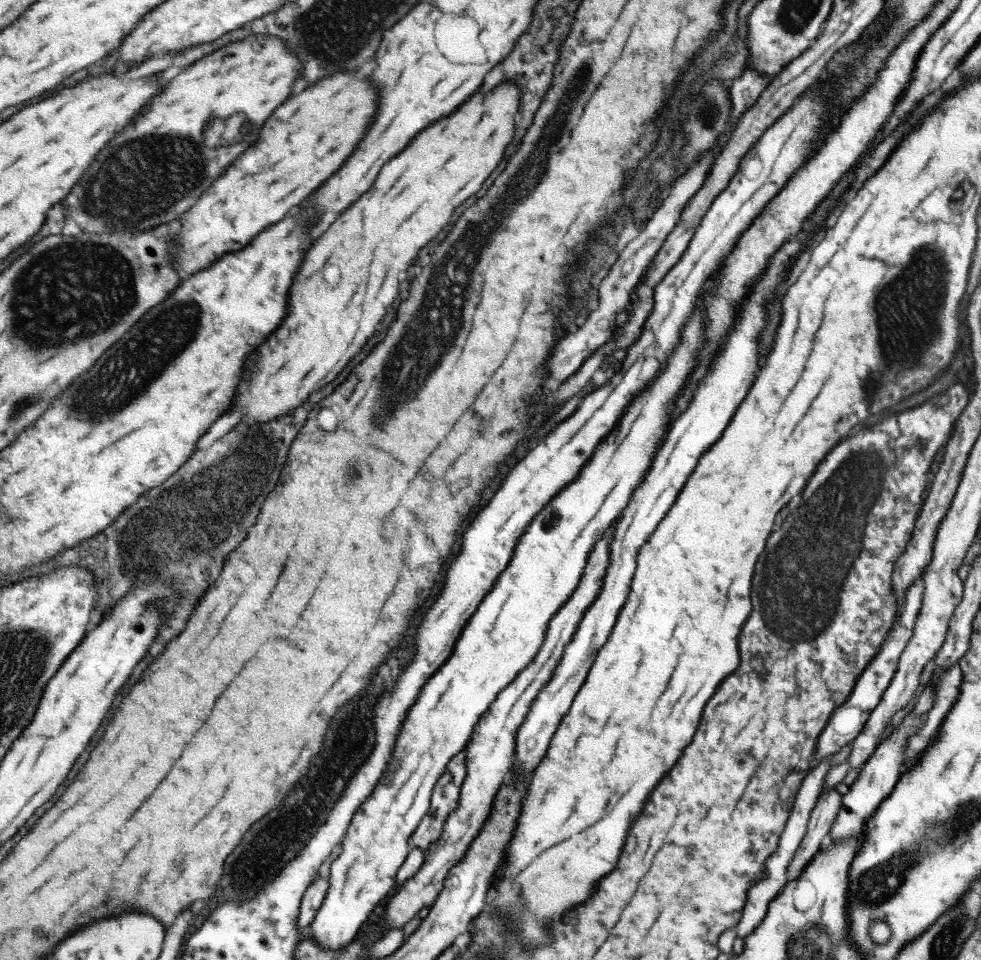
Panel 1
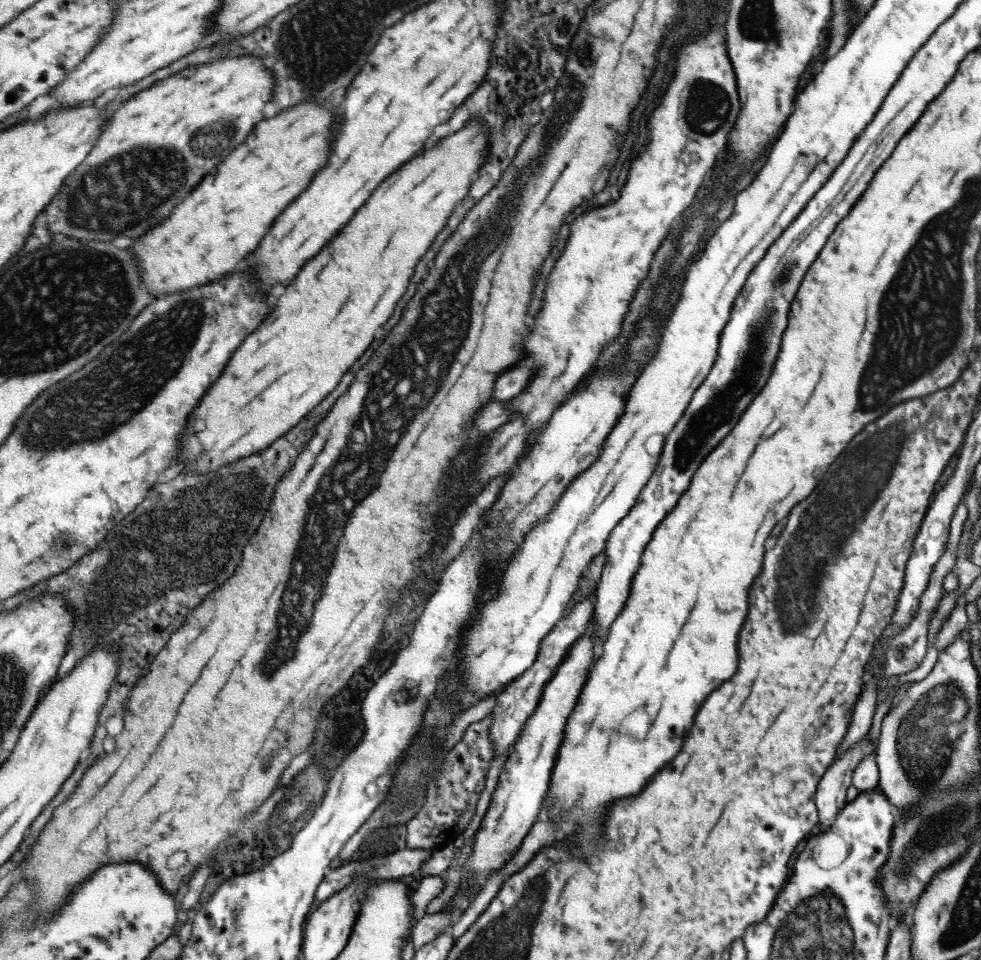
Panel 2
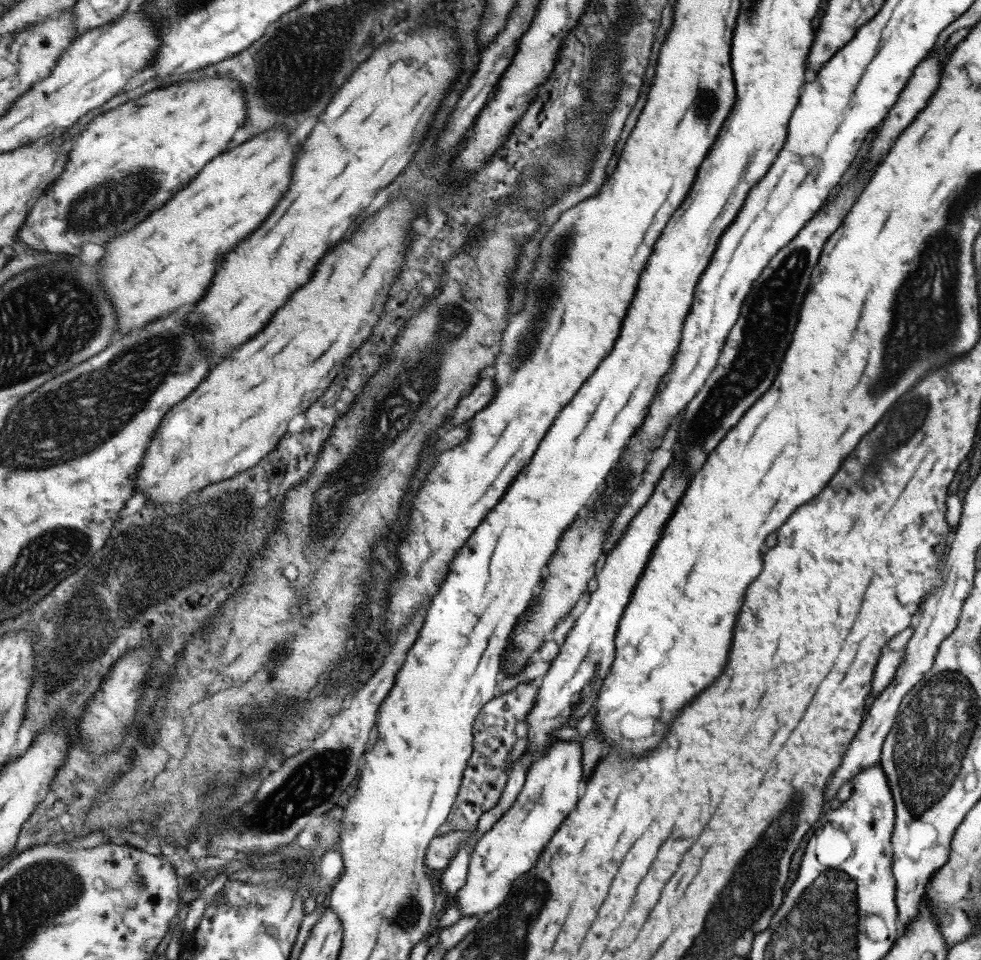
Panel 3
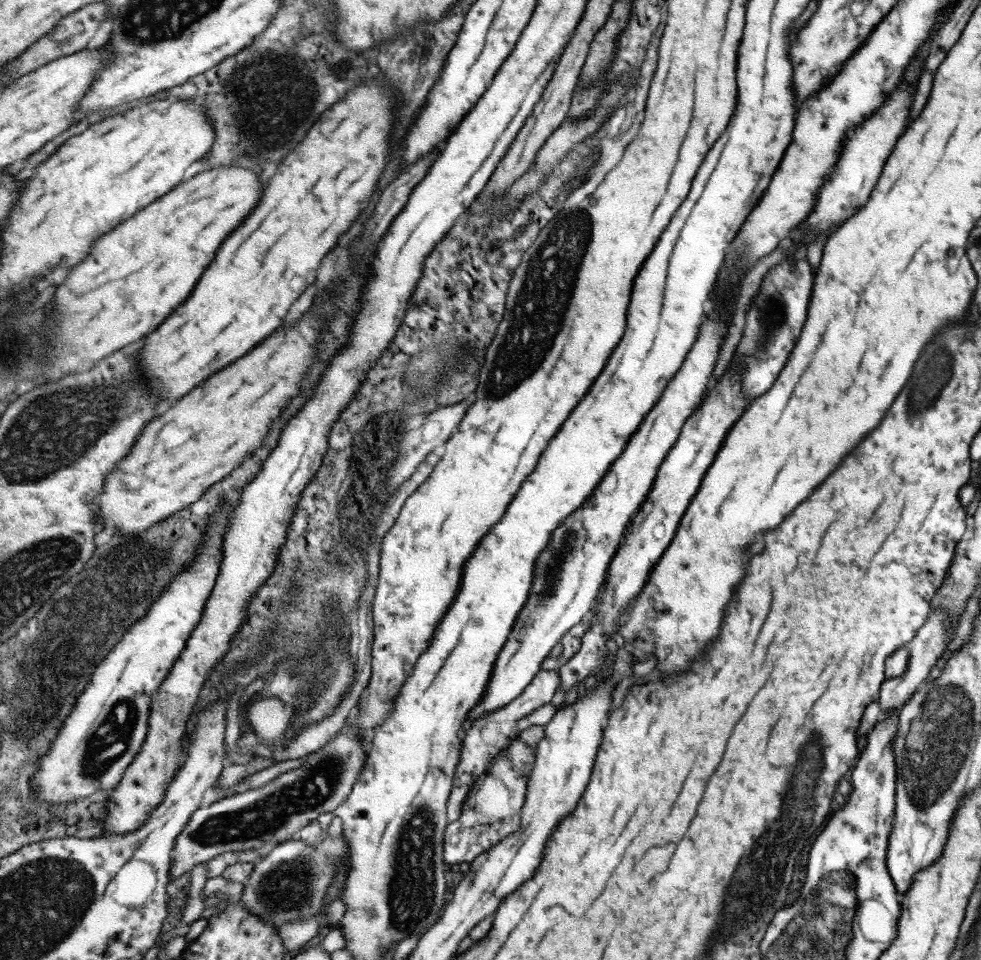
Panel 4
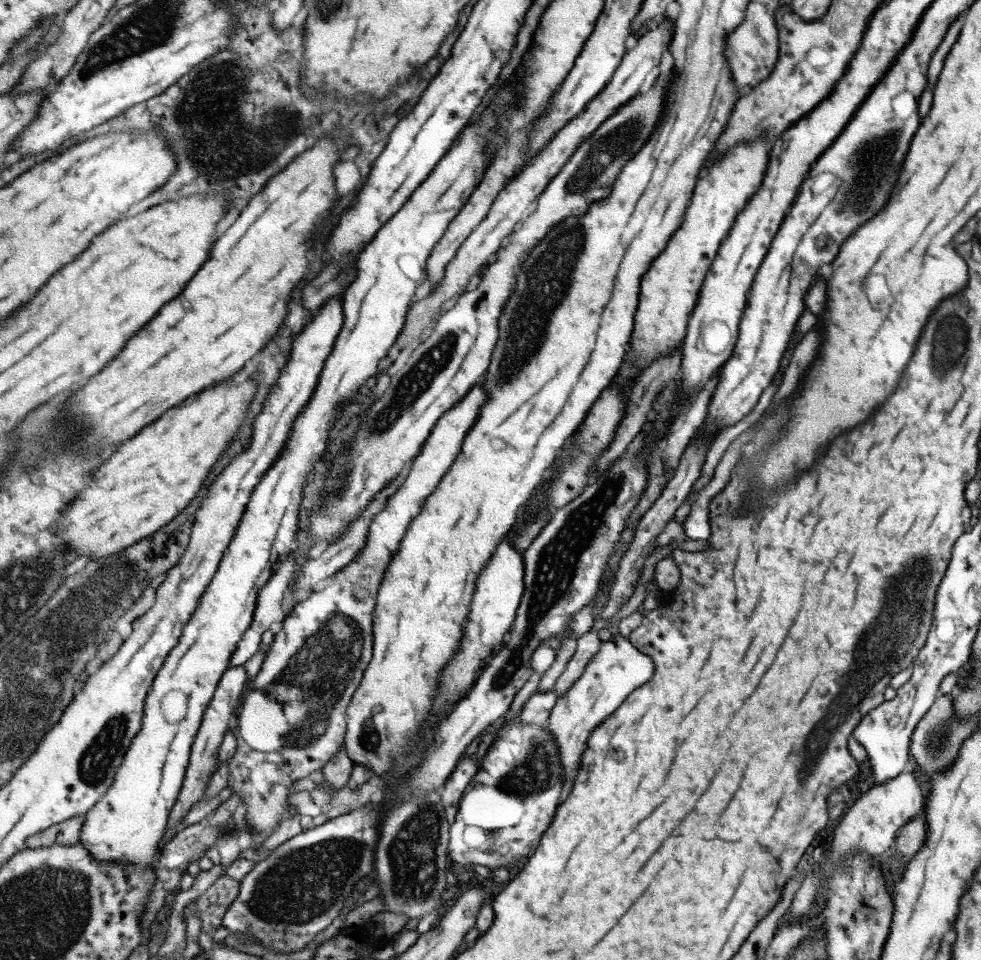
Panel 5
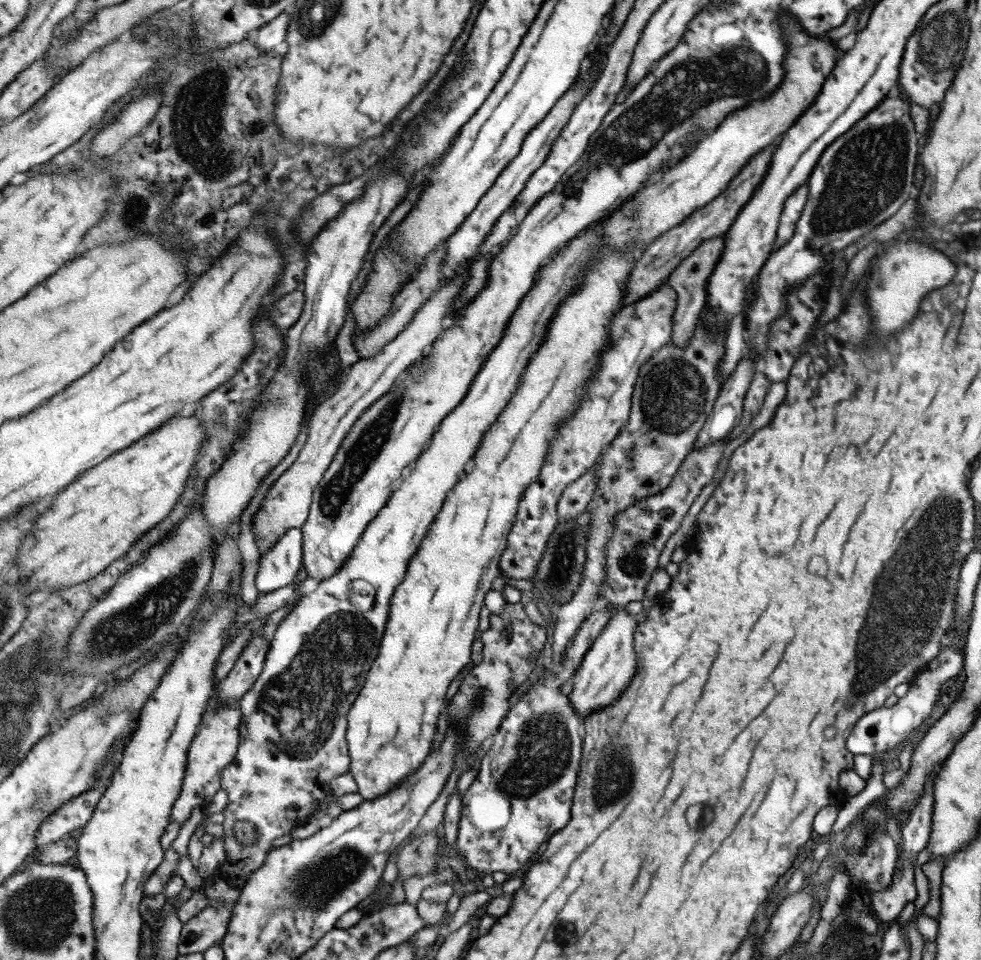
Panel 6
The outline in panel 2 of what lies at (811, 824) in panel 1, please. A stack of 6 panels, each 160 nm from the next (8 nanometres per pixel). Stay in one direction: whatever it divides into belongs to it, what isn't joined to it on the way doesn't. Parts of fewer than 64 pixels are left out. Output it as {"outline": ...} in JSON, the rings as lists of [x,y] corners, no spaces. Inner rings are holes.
{"outline":[[[865,734],[824,770],[814,792],[819,830],[833,822],[837,811],[843,808],[847,802],[845,790],[851,786],[850,778],[855,767],[862,758],[874,754],[875,747],[876,742],[870,741]]]}

